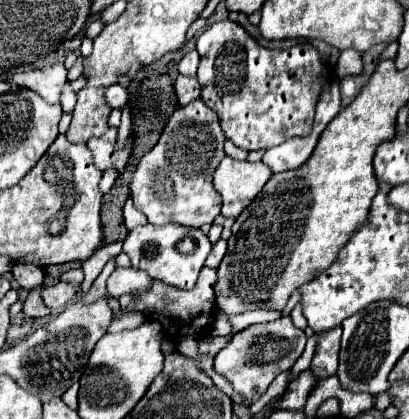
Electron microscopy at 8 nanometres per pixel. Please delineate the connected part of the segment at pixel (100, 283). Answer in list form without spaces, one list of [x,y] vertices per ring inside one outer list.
[[[112,258],[106,263],[100,275],[93,282],[89,291],[86,295],[83,295],[81,299],[90,304],[91,302],[95,302],[95,300],[105,296],[107,294],[106,281],[115,268],[115,258]]]

